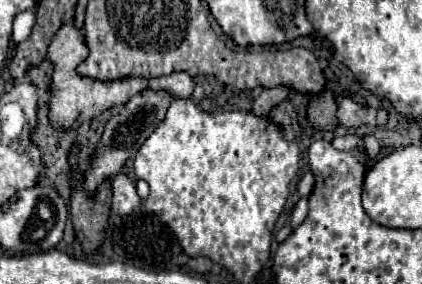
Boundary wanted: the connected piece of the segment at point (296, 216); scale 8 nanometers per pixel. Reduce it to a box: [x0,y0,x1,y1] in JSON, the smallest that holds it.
[291,198,307,230]

